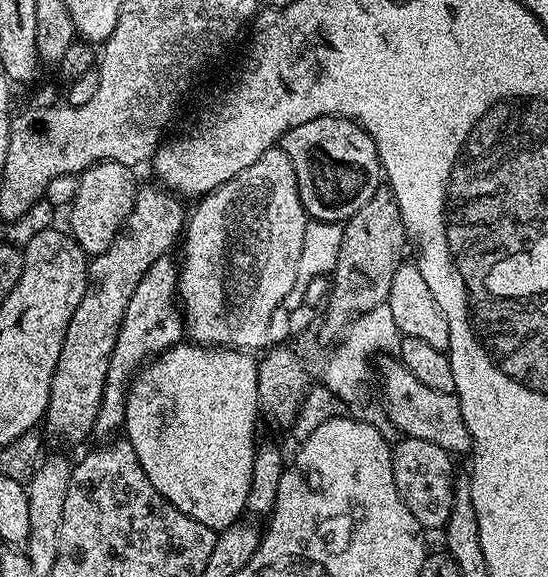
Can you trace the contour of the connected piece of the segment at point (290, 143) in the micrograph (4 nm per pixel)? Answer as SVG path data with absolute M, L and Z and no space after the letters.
M341 115L304 119L283 134L281 146L289 161L293 161L301 205L311 219L343 223L380 190L383 167L379 164L377 145L353 119Z

